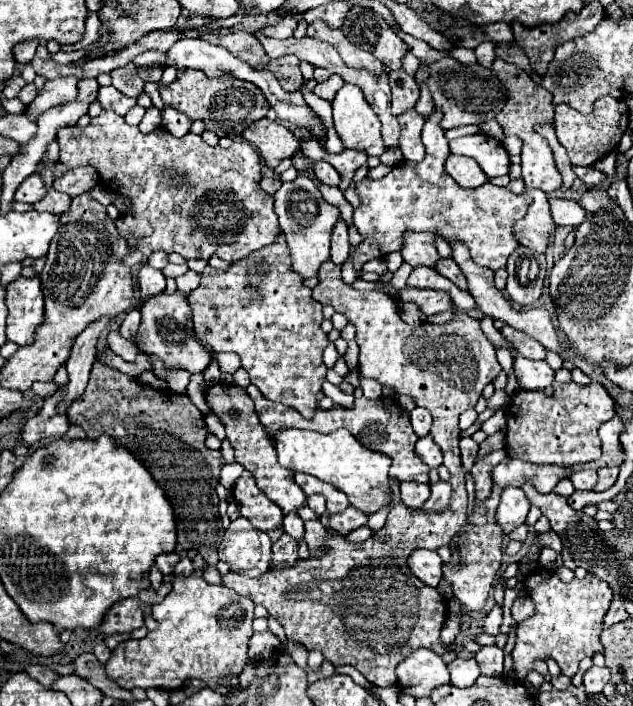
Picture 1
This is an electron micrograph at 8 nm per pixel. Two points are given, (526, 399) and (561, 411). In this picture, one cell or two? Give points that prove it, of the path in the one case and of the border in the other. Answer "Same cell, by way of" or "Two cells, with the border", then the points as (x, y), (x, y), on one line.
Same cell, by way of (538, 399), (551, 414), (558, 408), (561, 410)

